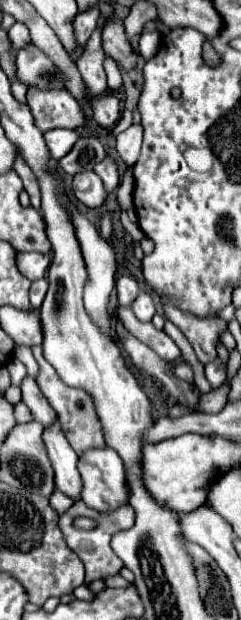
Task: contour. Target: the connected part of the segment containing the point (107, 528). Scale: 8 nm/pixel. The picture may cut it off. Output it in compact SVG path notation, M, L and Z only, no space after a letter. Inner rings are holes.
M75 502L61 518L59 518L59 528L63 532L63 538L67 542L67 546L81 558L81 562L85 564L85 582L93 582L93 580L99 580L103 576L111 576L111 574L119 574L119 570L123 568L123 562L119 560L117 554L113 554L111 550L111 538L113 534L121 532L121 530L127 530L131 528L135 522L135 512L129 504L125 504L123 508L117 508L115 512L107 512L107 516L103 514L97 514L95 510L87 508L87 504L81 502ZM79 516L85 516L85 518L91 518L97 522L97 526L93 530L81 530L81 528L75 528L75 518Z

